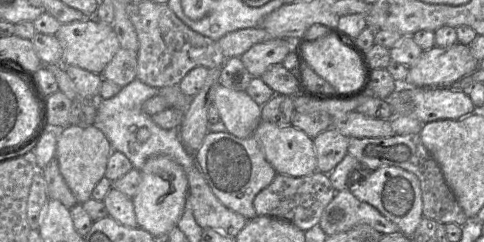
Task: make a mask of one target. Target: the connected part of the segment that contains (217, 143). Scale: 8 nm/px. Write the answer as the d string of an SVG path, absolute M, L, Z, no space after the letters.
M209 131L195 153L195 158L211 190L224 206L247 220L257 216L253 205L254 198L274 180L277 172L266 160L253 135L238 138L229 132Z

